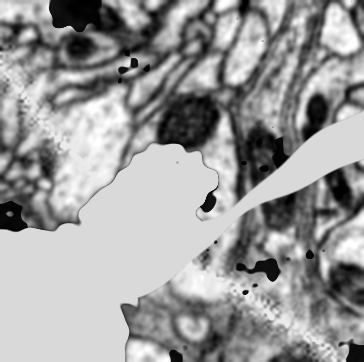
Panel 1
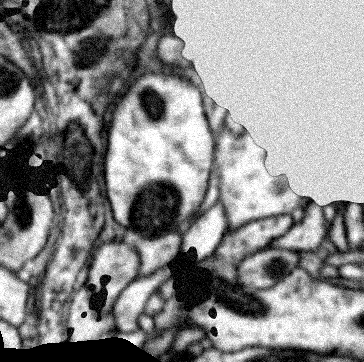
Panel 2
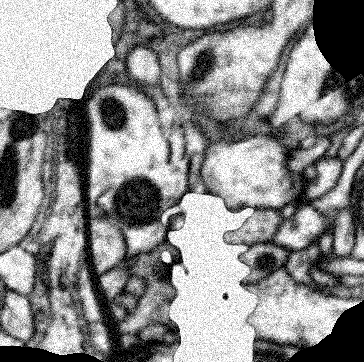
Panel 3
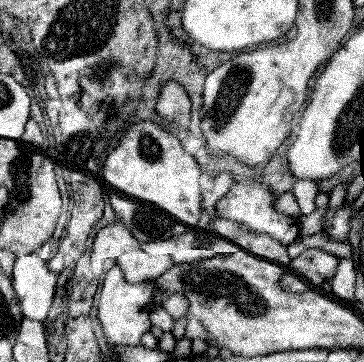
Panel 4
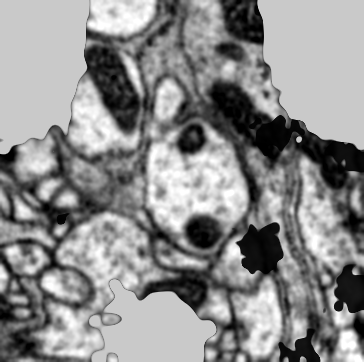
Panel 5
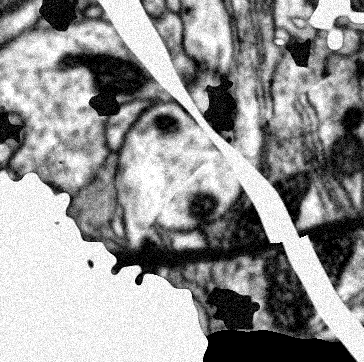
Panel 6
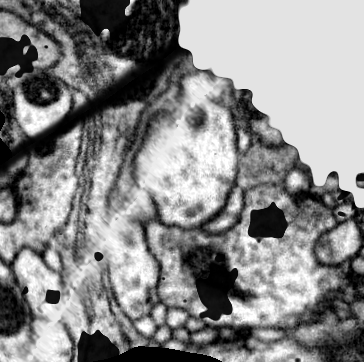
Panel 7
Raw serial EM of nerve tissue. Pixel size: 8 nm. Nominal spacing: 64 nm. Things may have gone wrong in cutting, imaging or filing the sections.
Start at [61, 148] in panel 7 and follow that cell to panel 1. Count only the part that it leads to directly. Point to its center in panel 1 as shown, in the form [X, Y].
[341, 186]

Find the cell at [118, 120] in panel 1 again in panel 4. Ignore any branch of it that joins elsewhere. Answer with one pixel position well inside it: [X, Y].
[248, 203]

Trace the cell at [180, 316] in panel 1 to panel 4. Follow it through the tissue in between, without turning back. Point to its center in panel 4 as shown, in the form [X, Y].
[173, 104]

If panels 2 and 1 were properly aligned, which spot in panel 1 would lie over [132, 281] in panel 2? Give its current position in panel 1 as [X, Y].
[221, 56]

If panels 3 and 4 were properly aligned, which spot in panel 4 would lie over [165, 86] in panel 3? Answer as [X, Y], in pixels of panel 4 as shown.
[195, 115]

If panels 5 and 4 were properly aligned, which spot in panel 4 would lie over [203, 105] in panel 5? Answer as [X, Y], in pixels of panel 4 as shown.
[139, 120]

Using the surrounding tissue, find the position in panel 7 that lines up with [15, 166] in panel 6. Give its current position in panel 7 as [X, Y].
[329, 217]

